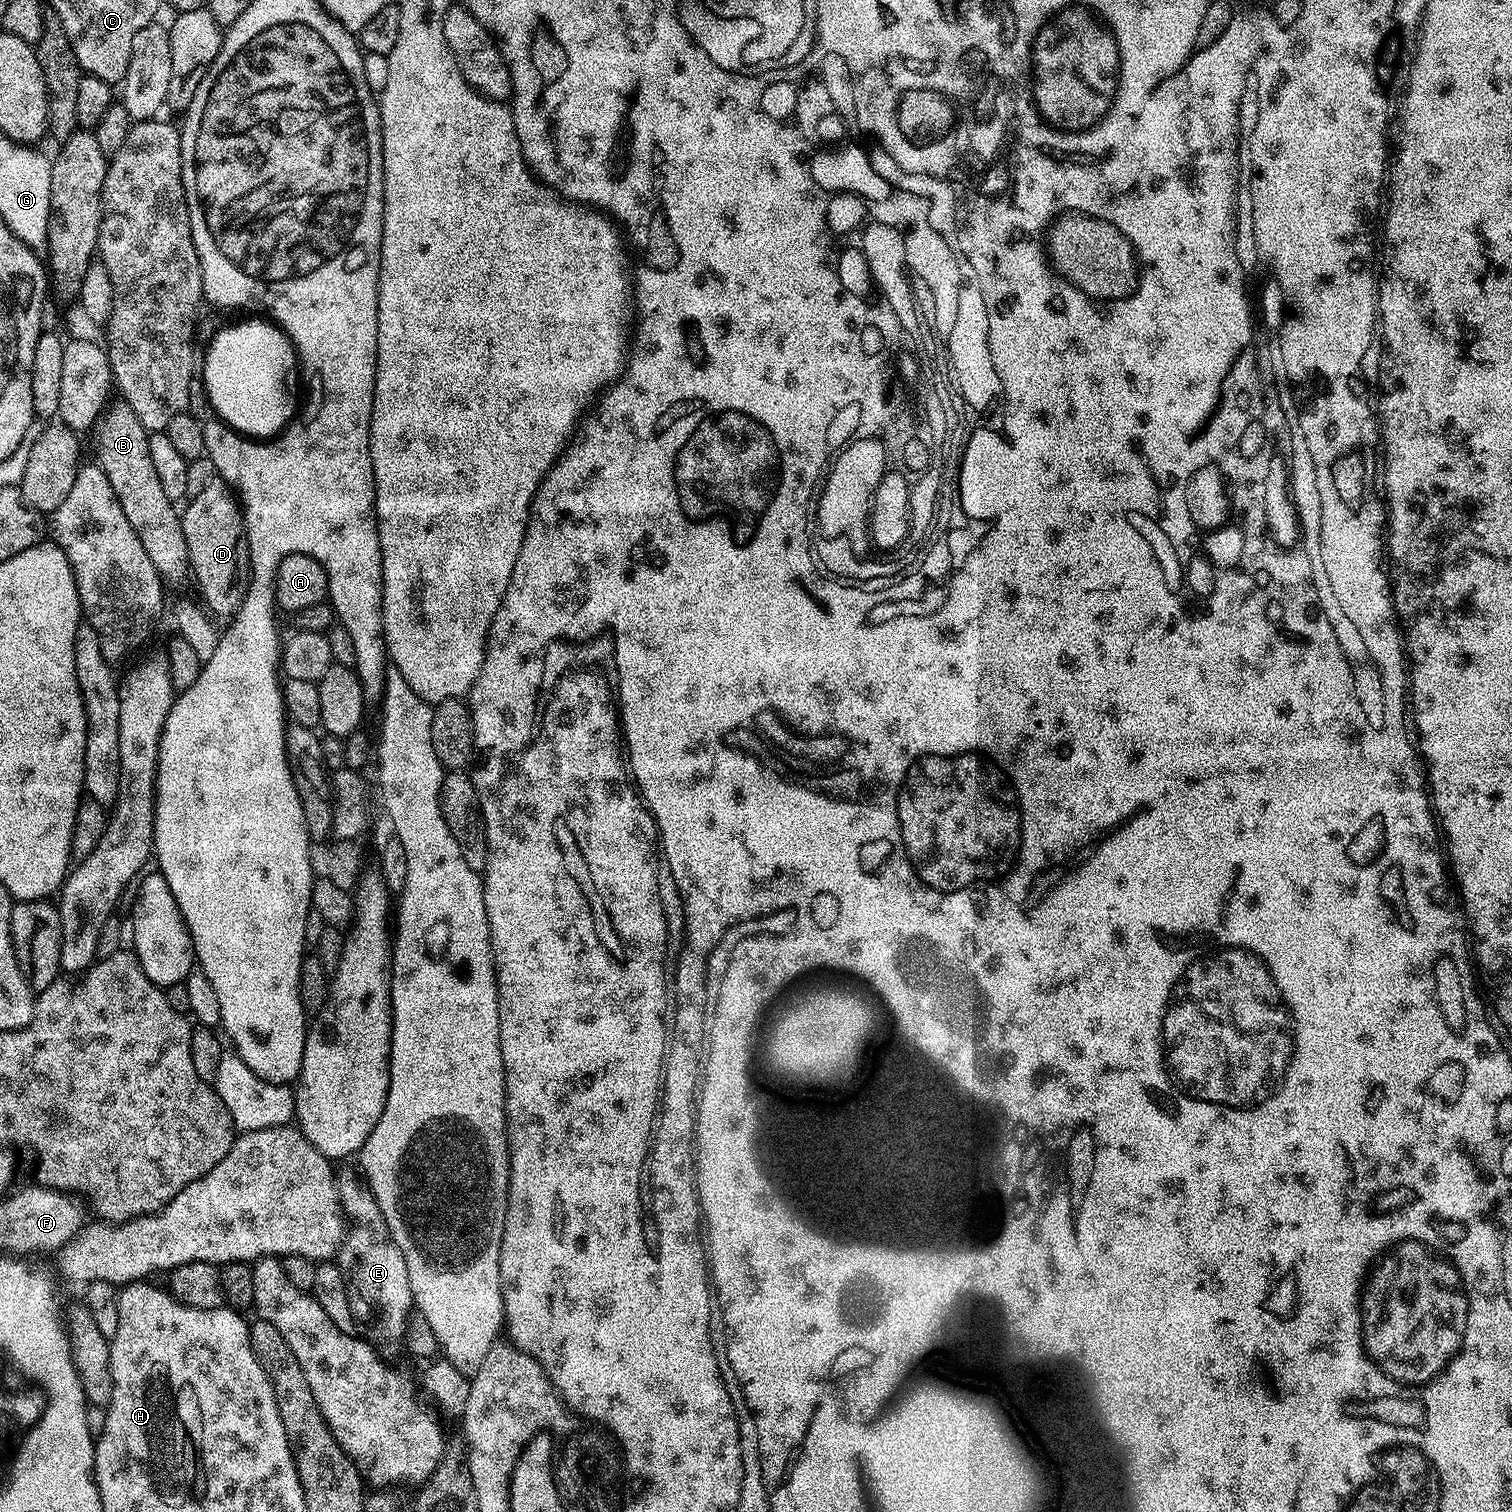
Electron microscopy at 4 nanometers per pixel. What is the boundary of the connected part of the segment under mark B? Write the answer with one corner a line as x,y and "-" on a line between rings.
113,399
95,425
95,432
95,459
106,478
110,478
110,486
114,486
118,502
122,502
122,511
130,521
130,526
134,526
138,542
142,542
142,550
146,550
150,562
154,562
154,570
158,570
161,581
180,580
184,575
189,575
190,565
186,534
180,521
181,513
174,501
166,498
162,490
162,482
158,479
154,462
150,458
150,434
144,429
142,422
138,422
138,414
130,410
124,399

